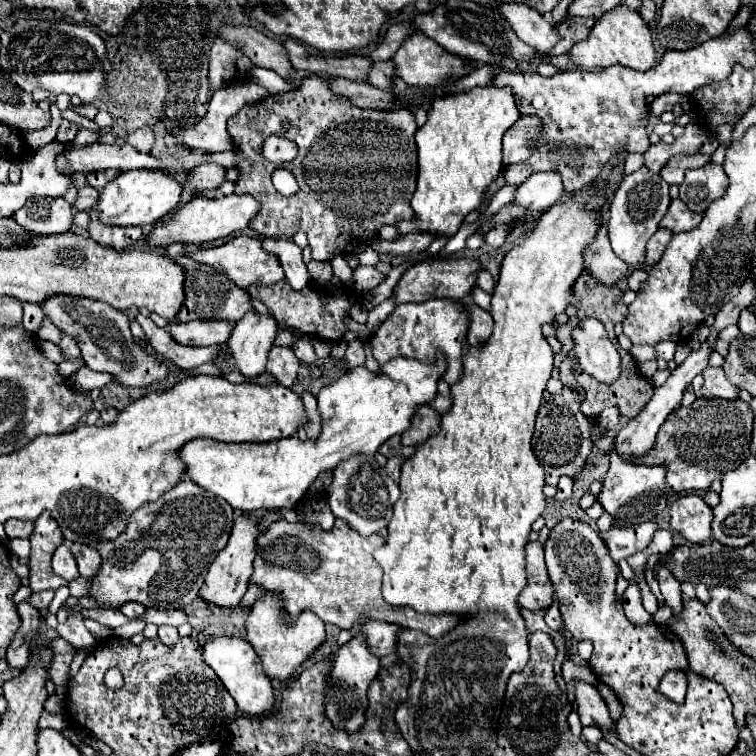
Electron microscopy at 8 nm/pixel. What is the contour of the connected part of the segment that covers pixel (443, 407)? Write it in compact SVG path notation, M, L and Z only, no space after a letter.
M444 380L438 382L438 394L436 394L436 398L434 398L432 402L428 402L428 406L432 406L434 410L438 410L438 414L444 414L444 412L452 406L450 386L448 386Z

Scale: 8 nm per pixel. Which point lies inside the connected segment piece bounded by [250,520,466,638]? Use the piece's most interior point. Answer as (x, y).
(333, 574)

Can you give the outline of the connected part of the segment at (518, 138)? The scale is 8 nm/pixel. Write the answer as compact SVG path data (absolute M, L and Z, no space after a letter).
M522 116L504 134L504 148L502 148L504 166L510 166L512 162L524 162L528 160L528 154L534 152L536 140L532 138L532 128L540 128L540 118Z

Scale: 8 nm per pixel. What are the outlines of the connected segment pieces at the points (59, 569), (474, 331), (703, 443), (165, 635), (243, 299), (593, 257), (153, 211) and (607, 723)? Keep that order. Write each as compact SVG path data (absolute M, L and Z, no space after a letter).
M60 544L54 552L54 558L52 558L52 568L58 576L62 576L66 582L74 580L78 576L78 568L76 568L76 560L70 552L70 548L66 544Z
M476 304L466 306L466 310L470 312L468 314L470 316L470 324L468 324L468 336L466 336L466 340L468 340L470 346L482 344L492 334L492 324L494 324L492 316L484 308L480 308Z
M698 398L692 406L672 412L658 432L656 446L648 454L632 458L632 464L664 466L668 492L708 490L714 480L722 480L726 472L736 470L750 456L752 420L752 408L742 400Z
M160 626L158 628L158 638L164 642L164 644L168 644L168 646L172 646L172 642L178 642L178 630L174 628L174 626Z
M176 242L176 244L168 246L166 252L168 252L168 258L174 260L184 270L186 300L184 300L180 312L176 314L178 322L188 322L188 320L234 320L236 322L248 310L252 310L250 296L246 290L240 290L234 282L228 282L228 278L224 278L224 274L216 274L216 270L212 270L210 266L198 264L196 260L186 256L182 244Z
M600 224L592 244L584 248L584 268L604 286L614 286L620 278L628 276L628 264L614 254L604 224Z
M128 170L118 178L108 182L100 192L100 202L96 206L98 216L104 224L112 226L140 226L146 234L152 226L168 212L172 212L182 200L182 184L174 180L170 172L164 170Z
M578 682L576 702L578 702L578 714L582 726L598 726L602 732L616 732L616 720L610 718L608 706L598 694L596 686Z

